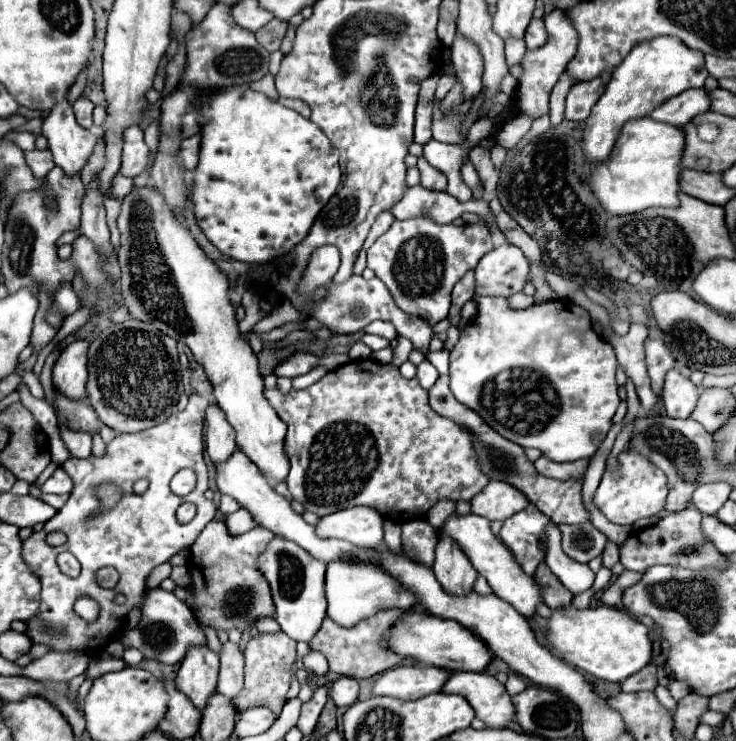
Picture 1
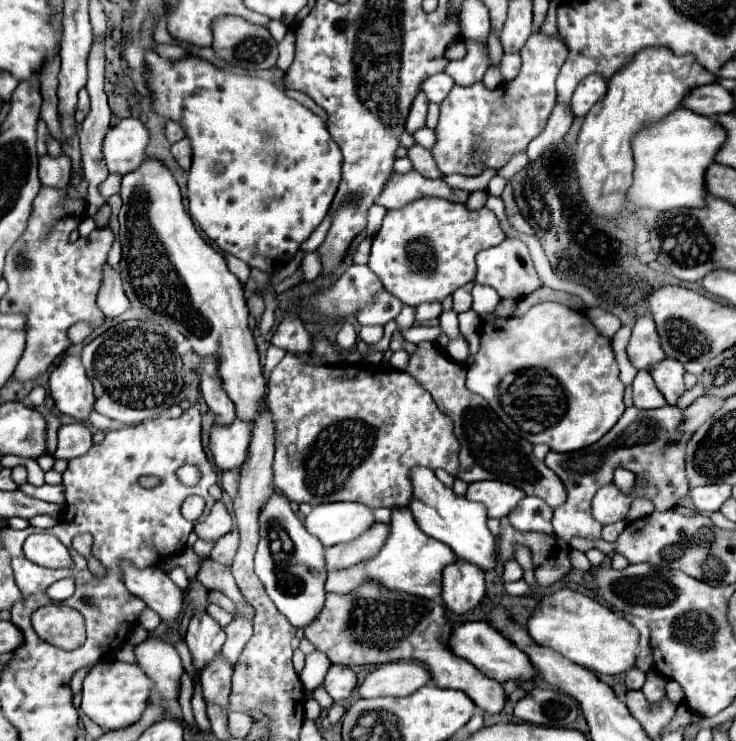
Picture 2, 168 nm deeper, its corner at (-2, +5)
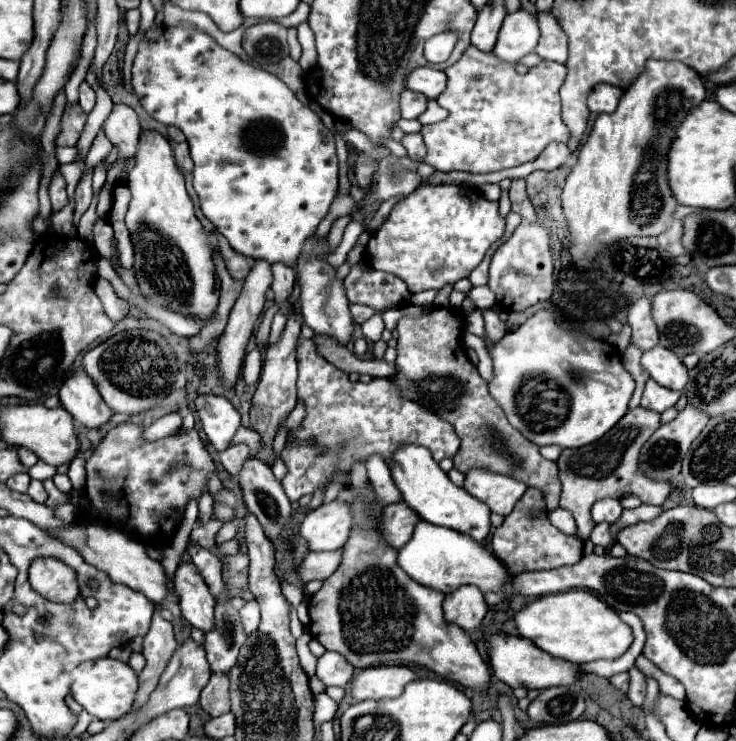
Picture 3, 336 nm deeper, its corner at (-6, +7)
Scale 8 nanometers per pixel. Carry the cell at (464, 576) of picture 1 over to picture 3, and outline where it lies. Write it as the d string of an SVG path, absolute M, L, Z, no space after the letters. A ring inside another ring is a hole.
M462 586L444 598L442 608L444 608L446 622L456 624L466 632L472 632L482 624L488 606L484 602L484 596L478 594L476 590L478 588Z

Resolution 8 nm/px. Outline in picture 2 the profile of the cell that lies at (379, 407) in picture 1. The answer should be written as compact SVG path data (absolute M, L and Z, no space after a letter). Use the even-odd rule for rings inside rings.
M286 354L280 364L270 372L268 378L268 408L272 412L274 418L274 426L276 426L276 456L274 456L274 484L276 488L280 488L288 500L294 502L308 502L312 506L318 504L326 504L326 502L344 502L344 500L352 500L352 502L362 502L370 508L400 508L400 506L408 506L410 498L414 494L412 490L412 480L410 480L410 470L414 466L424 466L430 470L446 470L450 476L456 478L458 474L458 454L460 454L460 442L454 436L454 428L452 428L452 418L448 418L446 414L442 414L438 410L438 406L434 404L434 400L430 398L430 392L422 390L422 386L418 382L414 382L414 378L408 372L400 372L400 370L392 370L392 368L376 368L376 366L364 366L366 362L358 362L358 364L330 364L330 366L308 366L306 364L308 356L292 356Z

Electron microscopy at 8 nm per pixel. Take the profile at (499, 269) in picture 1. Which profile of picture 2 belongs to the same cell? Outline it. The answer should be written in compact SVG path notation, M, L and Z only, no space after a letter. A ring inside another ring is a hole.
M506 238L502 244L488 248L488 250L482 250L476 256L476 266L478 266L476 282L492 286L498 292L500 298L524 298L524 296L528 296L530 292L534 292L536 288L542 286L538 276L536 276L532 258L528 254L528 246L522 240L516 240L516 238Z

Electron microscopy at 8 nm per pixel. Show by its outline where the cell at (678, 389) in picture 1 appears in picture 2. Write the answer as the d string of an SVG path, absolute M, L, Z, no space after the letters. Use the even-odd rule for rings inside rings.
M666 358L666 360L658 362L658 366L650 368L650 374L670 406L674 406L678 402L678 398L686 392L684 366L678 360Z

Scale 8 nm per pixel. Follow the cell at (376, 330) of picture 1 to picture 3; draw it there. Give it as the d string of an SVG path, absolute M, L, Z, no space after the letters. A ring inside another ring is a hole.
M356 262L350 268L344 286L352 304L368 304L376 310L406 306L410 302L410 292L398 276L368 268L364 262Z

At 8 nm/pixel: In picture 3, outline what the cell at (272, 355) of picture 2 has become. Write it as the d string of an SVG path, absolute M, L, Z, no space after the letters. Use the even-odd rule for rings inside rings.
M276 312L274 314L274 320L272 320L272 332L270 332L270 344L274 344L278 338L280 338L280 334L282 334L282 330L284 330L284 324L286 324L286 316L282 316L282 312Z

